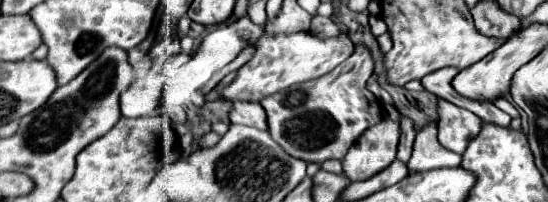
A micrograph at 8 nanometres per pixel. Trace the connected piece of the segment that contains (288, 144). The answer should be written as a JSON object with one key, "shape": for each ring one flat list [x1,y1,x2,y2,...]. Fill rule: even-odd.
{"shape":[[359,46,329,74,265,96,259,104,267,114,267,132,289,156,303,162,323,164,331,158,343,160,359,134,381,118,381,114,371,114,371,94,365,88,371,74,373,58,367,48]]}

